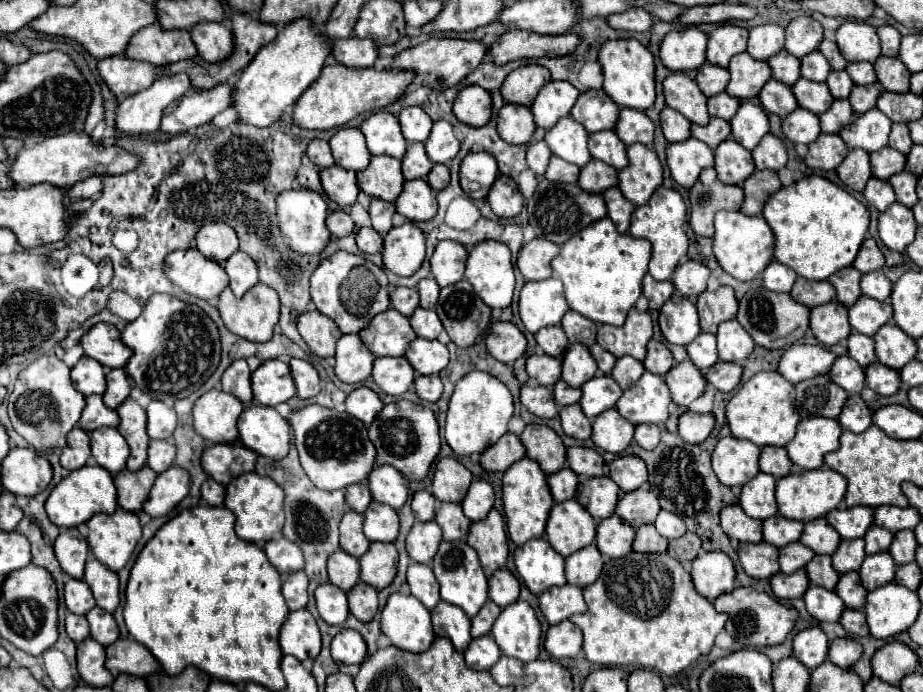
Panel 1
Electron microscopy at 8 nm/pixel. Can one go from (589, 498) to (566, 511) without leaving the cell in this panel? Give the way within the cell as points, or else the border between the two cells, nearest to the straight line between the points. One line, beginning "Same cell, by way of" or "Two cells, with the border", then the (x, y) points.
Two cells, with the border (574, 498), (576, 499), (576, 502), (578, 502), (578, 504), (581, 504), (584, 508), (586, 508), (586, 510), (595, 518), (595, 521), (598, 522)

